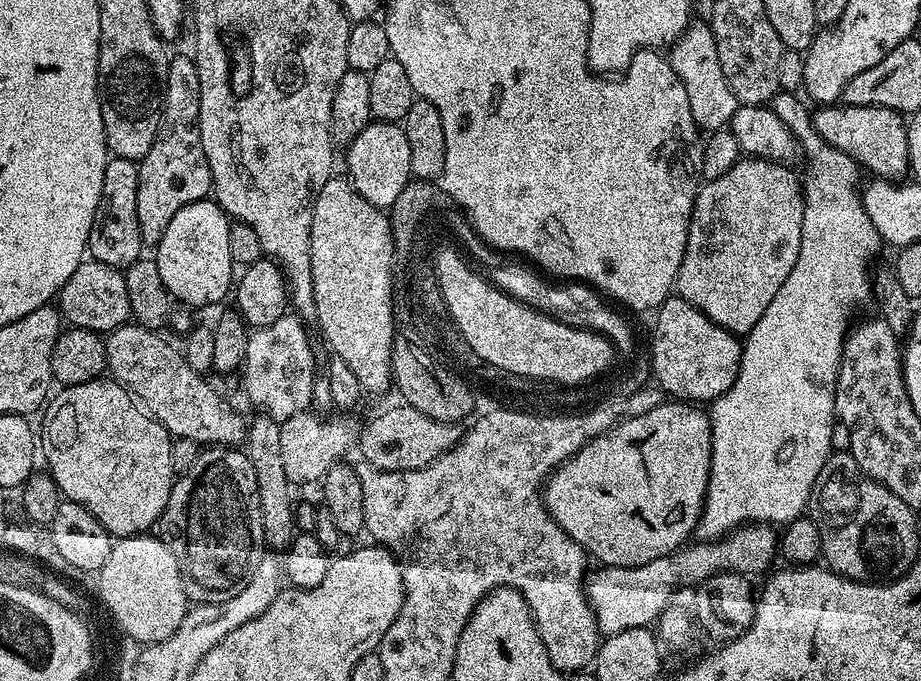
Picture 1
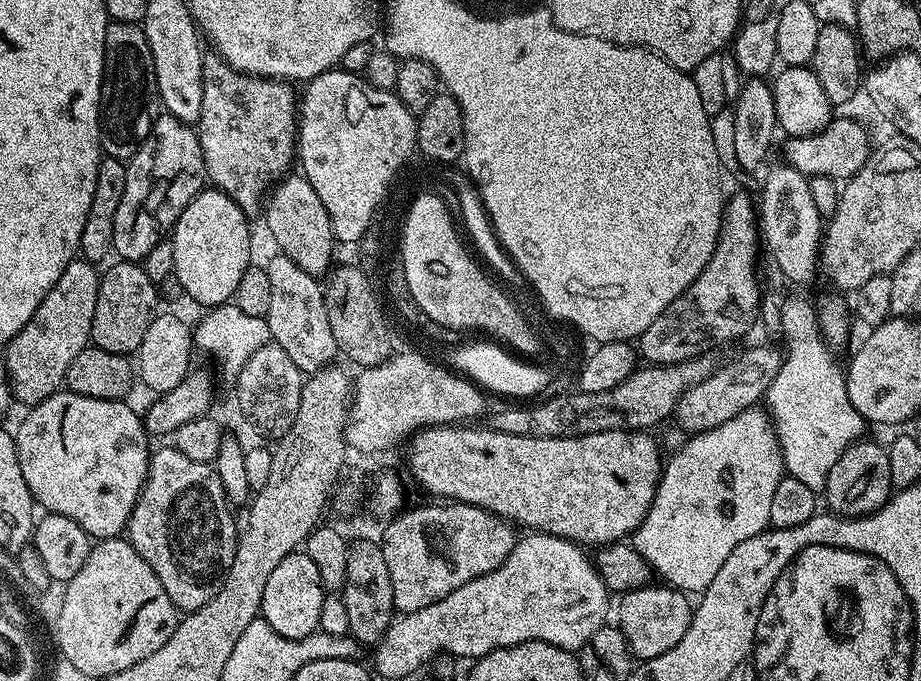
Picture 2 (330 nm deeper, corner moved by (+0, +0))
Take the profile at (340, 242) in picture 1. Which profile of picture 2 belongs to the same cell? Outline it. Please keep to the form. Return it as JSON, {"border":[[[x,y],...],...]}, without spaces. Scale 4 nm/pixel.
{"border":[[[288,174],[275,185],[276,189],[269,191],[266,203],[263,205],[264,224],[272,235],[272,240],[277,244],[279,255],[290,258],[306,274],[320,278],[333,267],[332,227],[330,214],[326,214],[326,206],[322,206],[322,198],[314,194],[314,186],[302,174]]]}

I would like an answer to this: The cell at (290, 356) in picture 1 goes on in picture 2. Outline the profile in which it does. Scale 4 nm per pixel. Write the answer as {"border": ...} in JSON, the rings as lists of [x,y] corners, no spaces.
{"border":[[[271,342],[262,345],[241,366],[234,384],[240,388],[245,412],[263,429],[267,438],[279,438],[288,432],[288,424],[292,422],[299,400],[299,383],[304,377],[305,373],[300,372],[298,366],[294,366],[294,361],[286,355],[286,350]]]}

